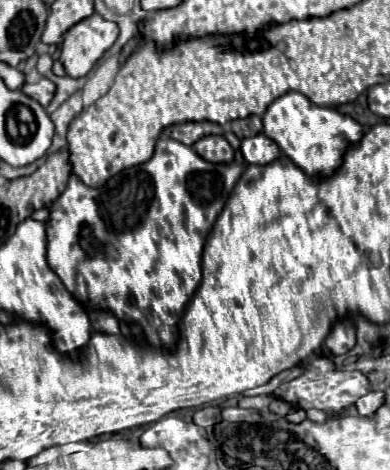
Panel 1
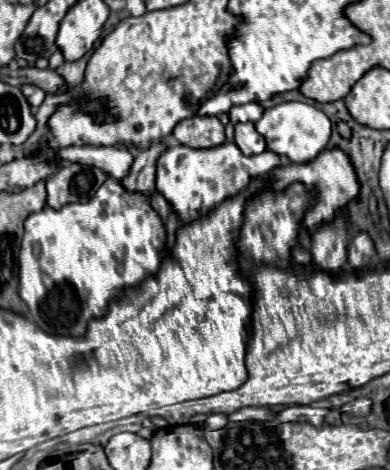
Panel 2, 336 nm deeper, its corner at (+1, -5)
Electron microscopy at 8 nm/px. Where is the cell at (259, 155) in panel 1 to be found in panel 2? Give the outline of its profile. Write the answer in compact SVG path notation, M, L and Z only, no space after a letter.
M236 123L234 129L236 129L234 141L236 141L236 145L240 147L240 151L244 155L256 155L256 153L266 151L266 141L256 131L254 123Z

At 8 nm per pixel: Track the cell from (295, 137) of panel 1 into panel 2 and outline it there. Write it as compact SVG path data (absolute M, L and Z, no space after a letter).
M288 101L274 105L264 111L262 119L256 123L256 131L266 139L266 149L286 157L290 163L308 163L328 145L332 123L314 105L302 101Z

